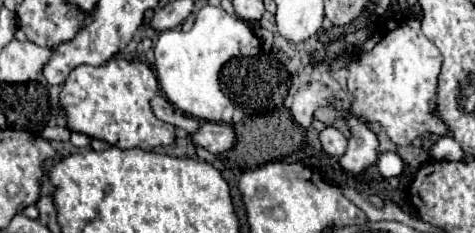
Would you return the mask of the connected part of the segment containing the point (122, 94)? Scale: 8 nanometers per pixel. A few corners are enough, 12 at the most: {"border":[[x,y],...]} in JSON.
{"border":[[143,62],[75,68],[63,90],[73,132],[119,148],[175,142],[149,100]]}

